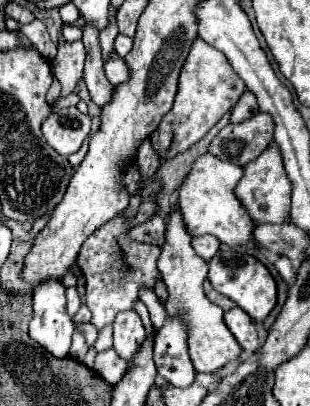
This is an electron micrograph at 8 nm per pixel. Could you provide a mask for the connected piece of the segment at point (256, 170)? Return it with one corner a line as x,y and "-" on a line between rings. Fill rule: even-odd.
276,144
268,146
268,150
264,150
264,154
260,154
260,158
248,162
248,166
244,166
244,176
240,178
240,182
236,184
236,198
242,202
242,206
248,210
250,218
256,224
280,224
288,218
290,214
290,182
286,178
284,166
282,166
282,156

